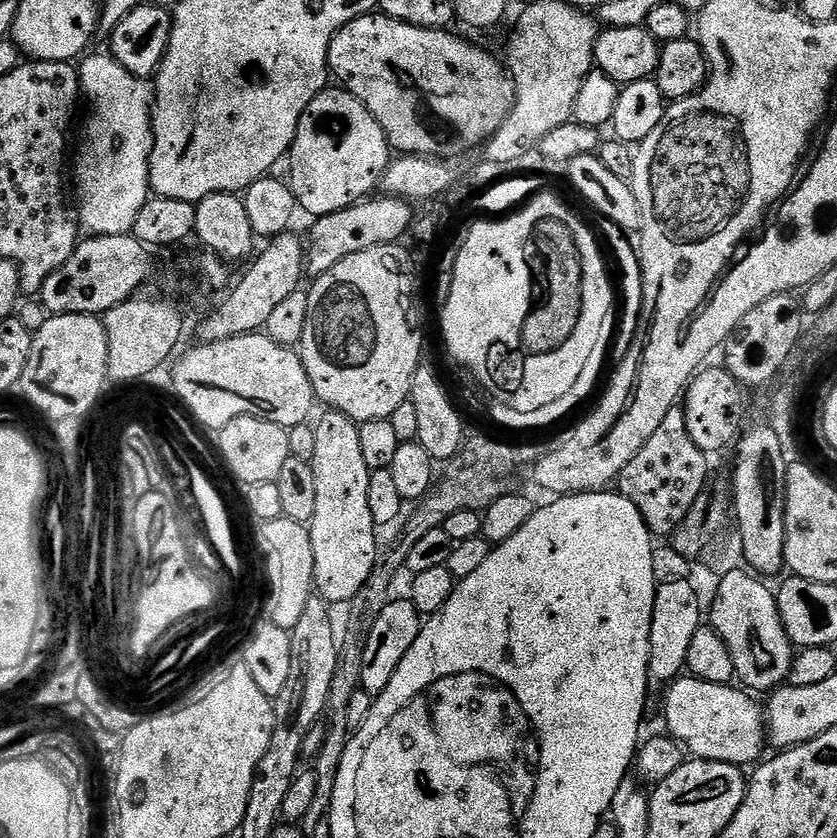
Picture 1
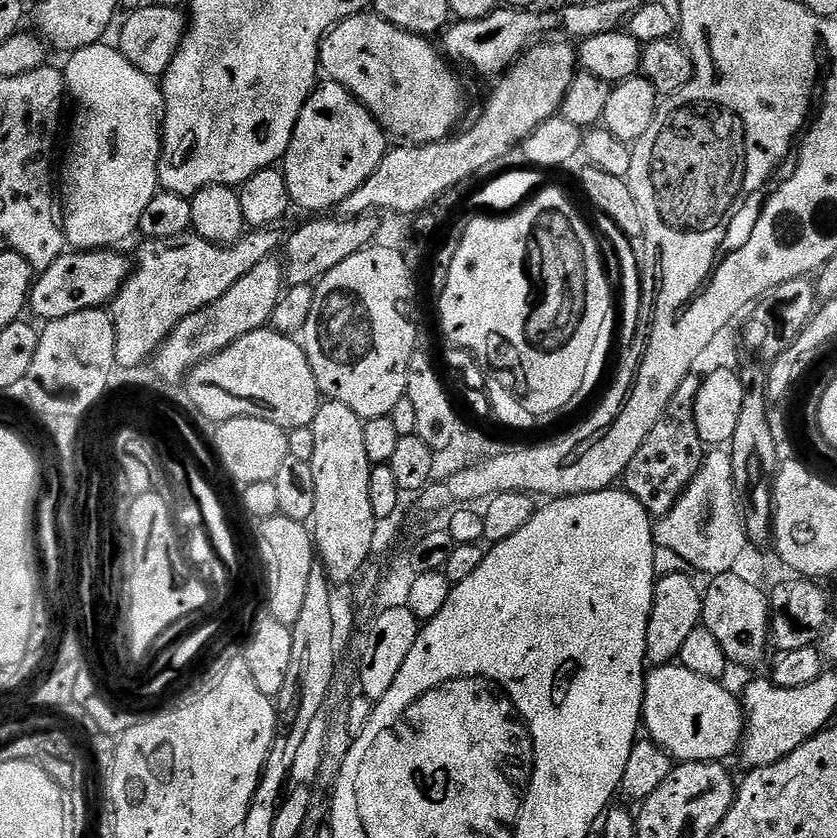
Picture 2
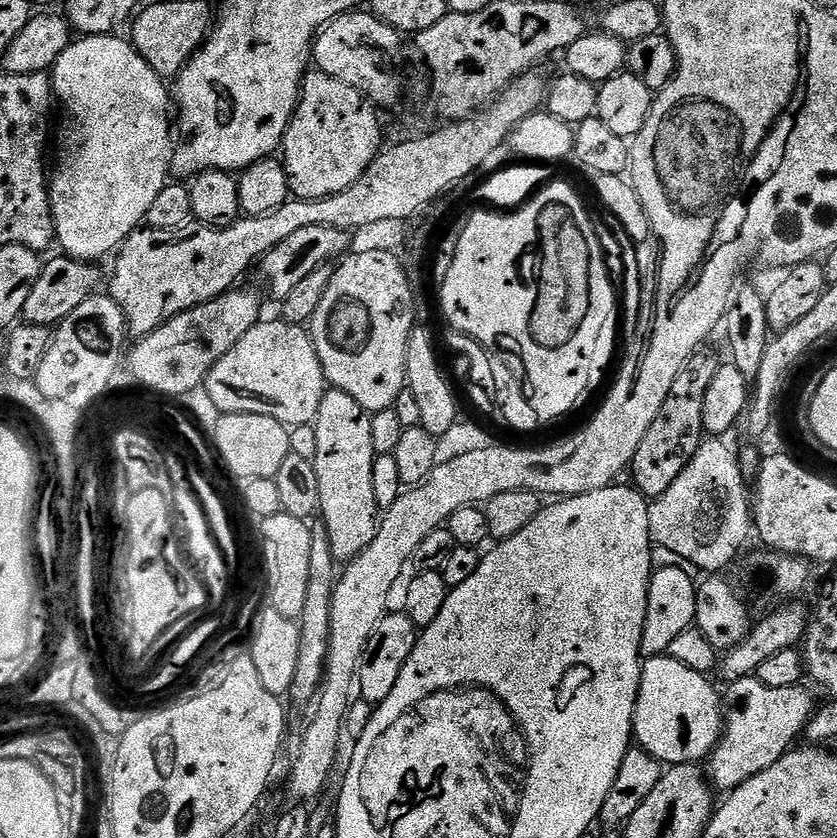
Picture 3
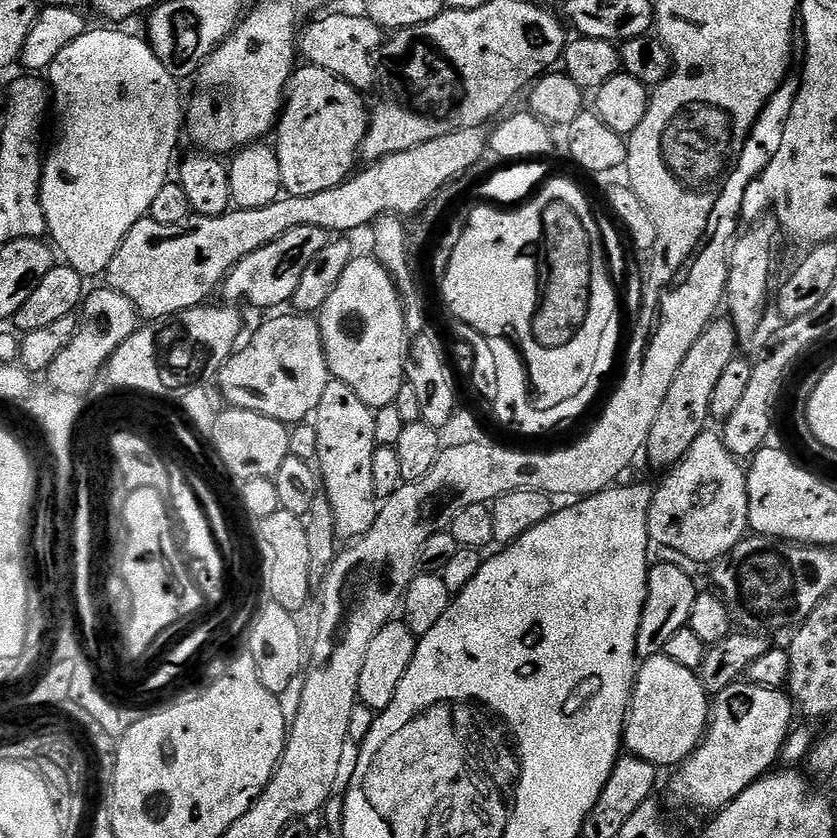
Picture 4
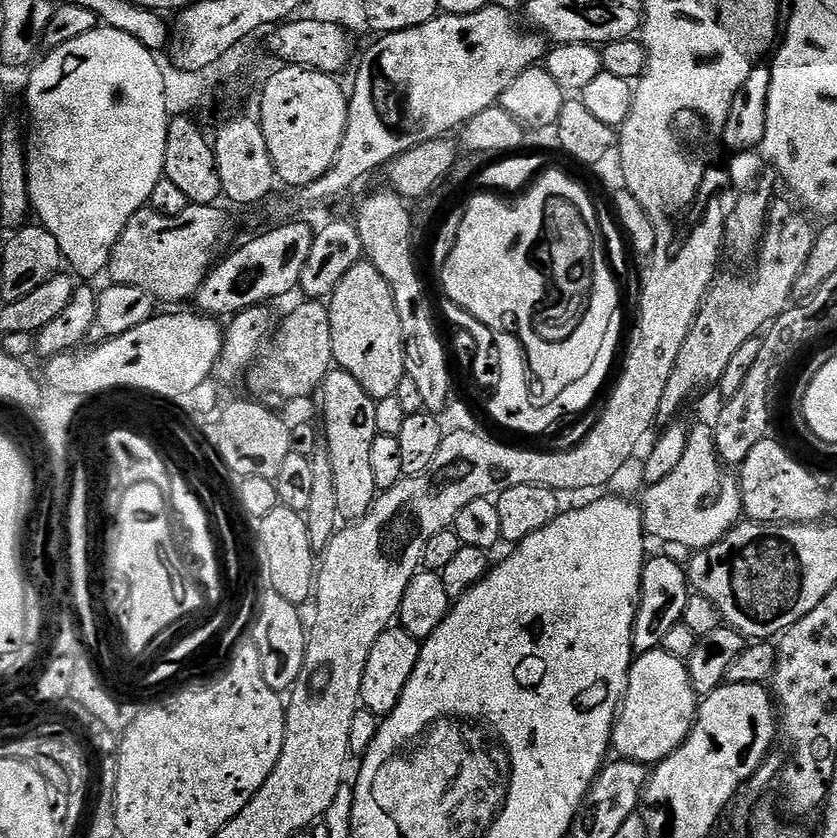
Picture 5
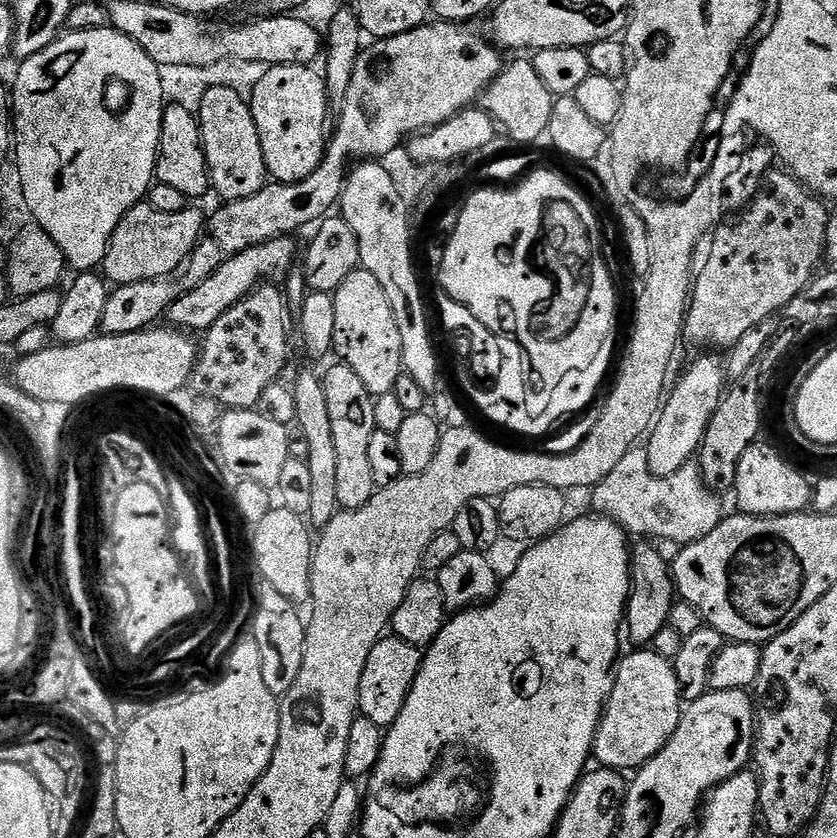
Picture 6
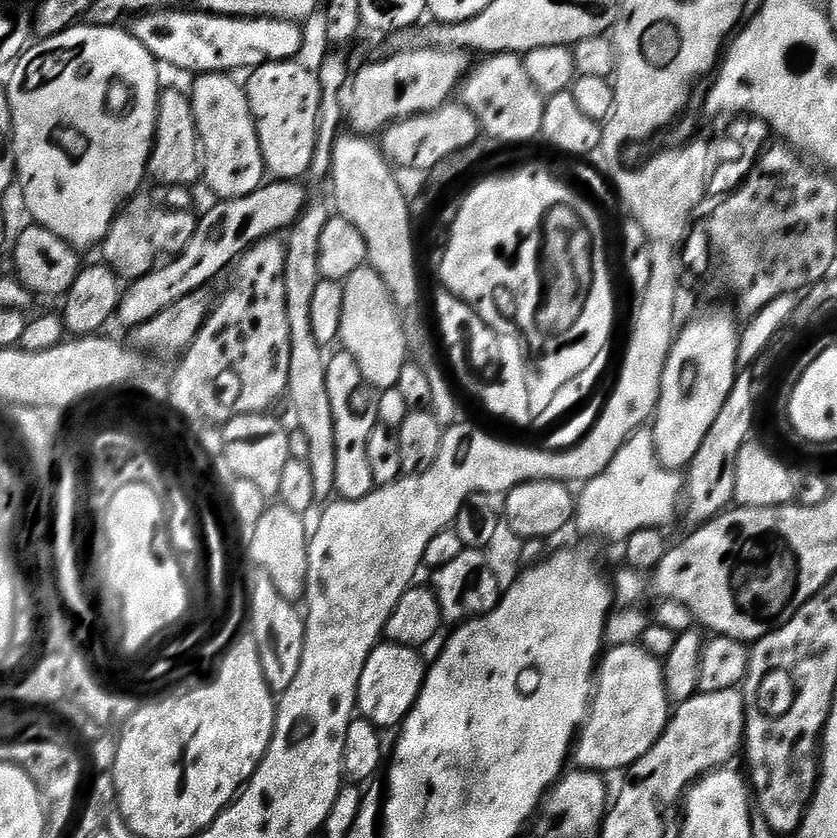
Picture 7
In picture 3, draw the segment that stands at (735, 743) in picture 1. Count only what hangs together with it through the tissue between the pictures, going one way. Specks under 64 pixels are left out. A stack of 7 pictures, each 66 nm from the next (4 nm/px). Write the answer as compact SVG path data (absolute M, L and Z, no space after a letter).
M670 655L647 657L640 669L640 689L634 710L632 735L635 743L645 748L653 758L665 766L691 764L711 756L720 742L726 720L722 715L721 693L719 691L716 693L715 686L708 680L711 679L705 673L690 670L690 666L682 666L682 662L678 662Z

